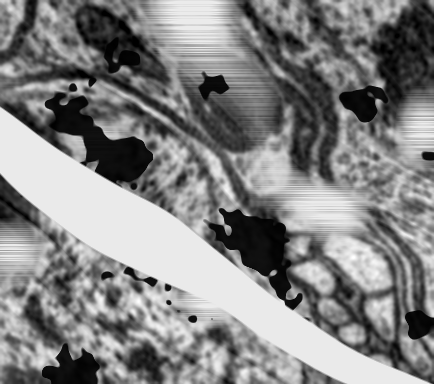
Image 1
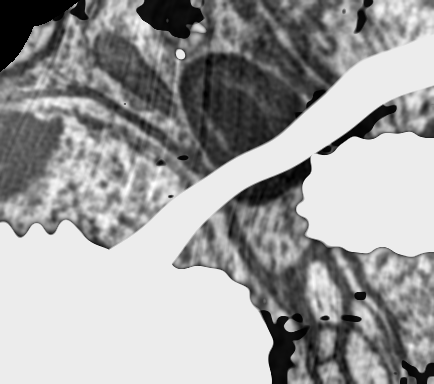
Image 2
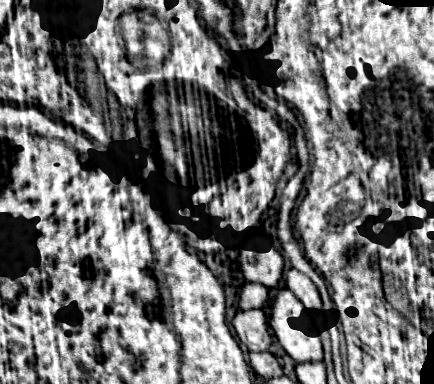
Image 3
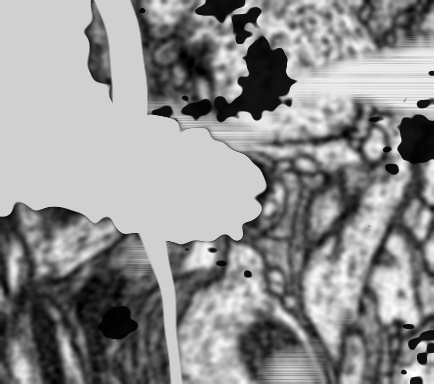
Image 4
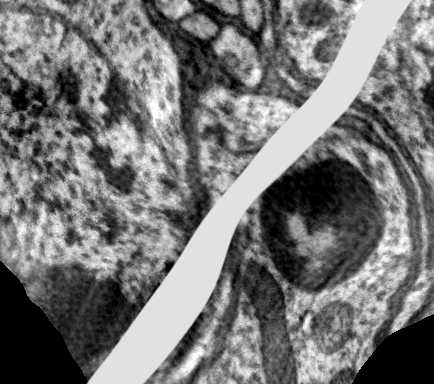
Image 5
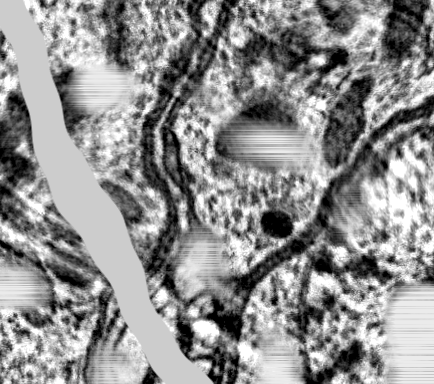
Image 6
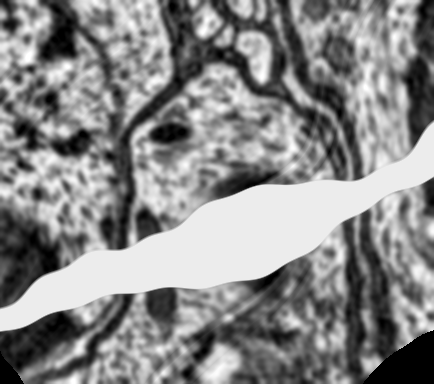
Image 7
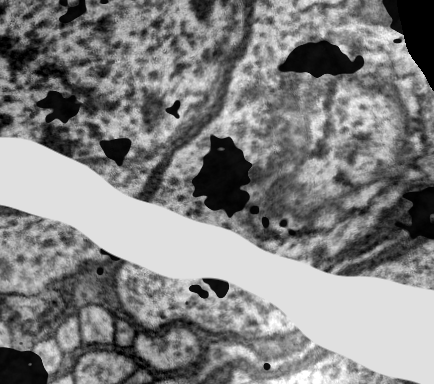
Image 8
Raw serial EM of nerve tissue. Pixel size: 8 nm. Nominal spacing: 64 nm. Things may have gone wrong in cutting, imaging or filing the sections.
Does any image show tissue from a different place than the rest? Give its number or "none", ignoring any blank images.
4

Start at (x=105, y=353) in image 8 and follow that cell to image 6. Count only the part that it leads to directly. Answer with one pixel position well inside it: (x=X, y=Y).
(x=133, y=360)

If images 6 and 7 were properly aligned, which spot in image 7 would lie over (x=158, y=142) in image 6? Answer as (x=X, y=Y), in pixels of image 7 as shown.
(x=341, y=151)

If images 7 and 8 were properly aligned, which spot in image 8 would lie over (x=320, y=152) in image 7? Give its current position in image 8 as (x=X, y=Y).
(x=272, y=322)

